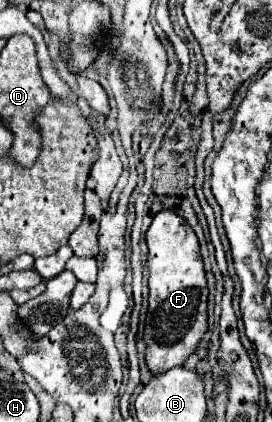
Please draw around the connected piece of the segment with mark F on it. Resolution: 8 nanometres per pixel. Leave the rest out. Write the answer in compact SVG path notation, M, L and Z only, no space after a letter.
M163 209L153 217L147 229L149 245L149 311L145 319L147 365L153 375L165 373L169 367L183 365L199 347L207 331L207 279L199 253L199 239L191 225L171 209Z

